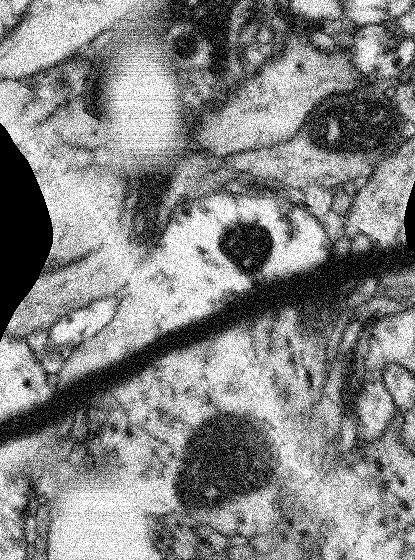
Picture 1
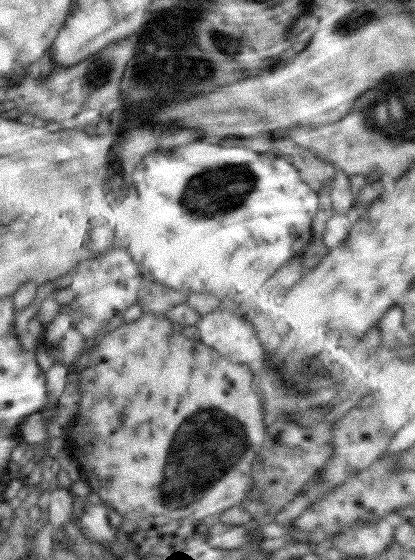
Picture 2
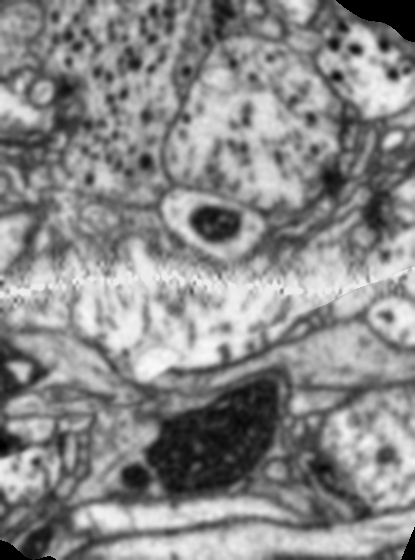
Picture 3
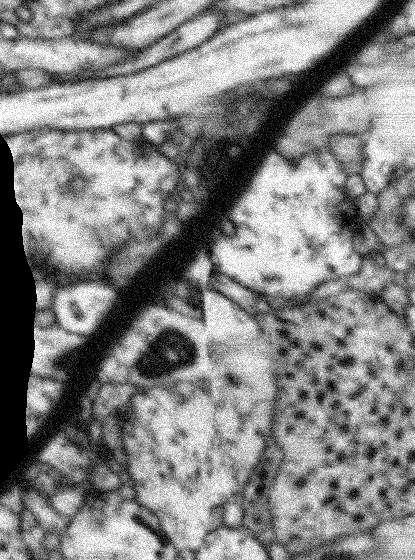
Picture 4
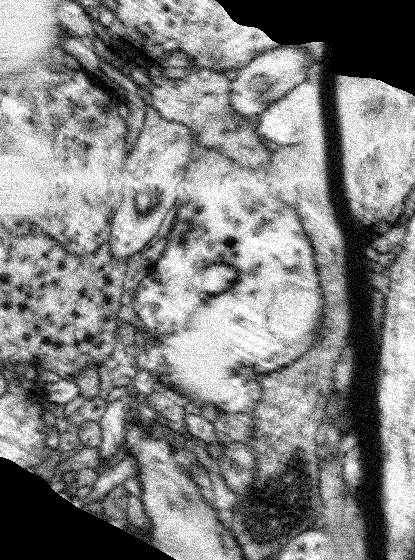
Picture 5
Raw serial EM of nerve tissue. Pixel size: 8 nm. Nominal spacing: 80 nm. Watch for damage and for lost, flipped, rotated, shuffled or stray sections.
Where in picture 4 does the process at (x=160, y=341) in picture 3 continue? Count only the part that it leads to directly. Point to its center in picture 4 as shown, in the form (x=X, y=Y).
(x=293, y=228)

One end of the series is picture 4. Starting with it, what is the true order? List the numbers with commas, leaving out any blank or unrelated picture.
4, 5, 3, 1, 2

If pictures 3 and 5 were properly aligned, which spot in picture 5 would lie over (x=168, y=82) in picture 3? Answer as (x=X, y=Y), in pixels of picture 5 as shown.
(x=23, y=247)

